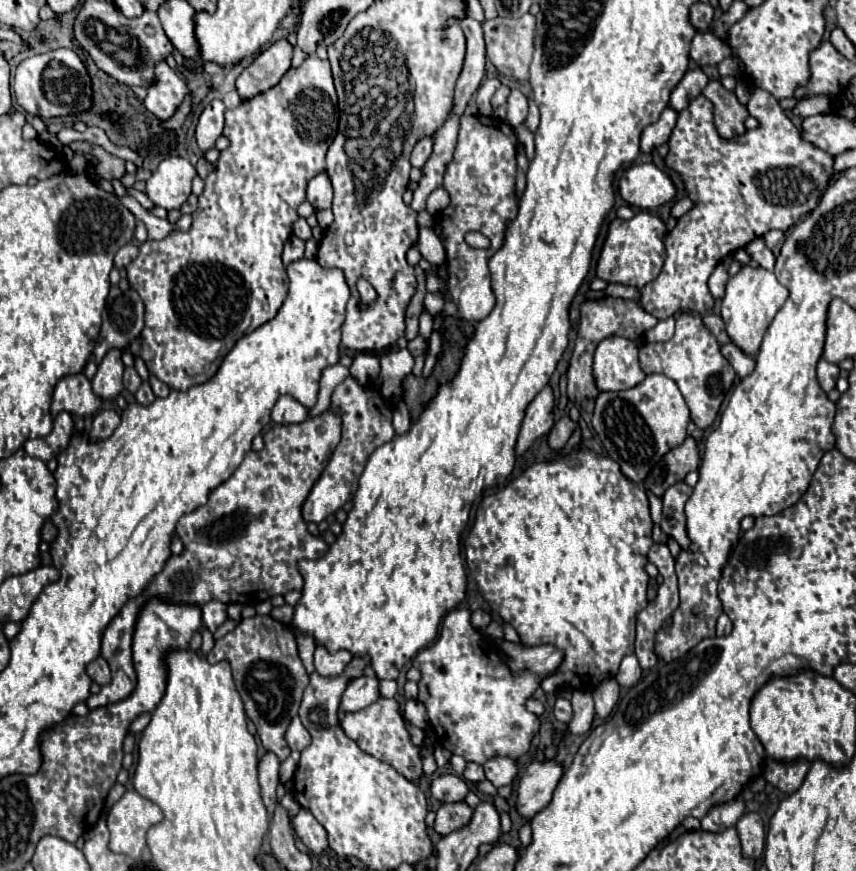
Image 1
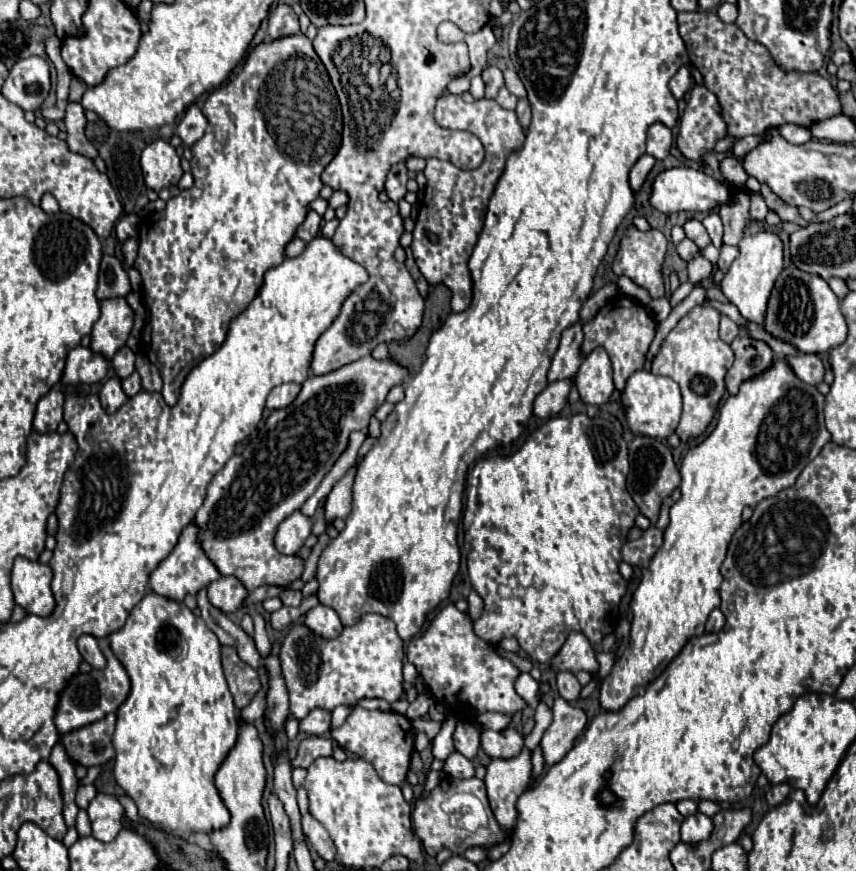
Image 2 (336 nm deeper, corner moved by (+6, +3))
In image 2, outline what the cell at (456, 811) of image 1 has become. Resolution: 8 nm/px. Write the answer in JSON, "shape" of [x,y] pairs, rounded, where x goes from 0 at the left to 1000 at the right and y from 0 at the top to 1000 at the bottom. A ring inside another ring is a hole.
{"shape":[[[550,892],[548,894],[522,894],[520,899],[511,901],[504,910],[499,910],[494,917],[489,917],[485,922],[485,929],[482,929],[482,952],[485,952],[485,959],[492,963],[494,968],[494,975],[499,982],[511,982],[515,975],[525,975],[529,982],[541,982],[548,972],[553,970],[576,970],[576,968],[583,968],[590,963],[590,959],[585,959],[585,952],[581,952],[581,943],[576,940],[576,936],[571,936],[571,947],[569,949],[562,949],[557,952],[555,956],[548,956],[539,949],[529,949],[525,945],[525,938],[515,931],[515,922],[527,915],[529,910],[553,910],[557,917],[562,920],[569,920],[569,913],[567,913],[567,901],[564,897],[557,892]]]}

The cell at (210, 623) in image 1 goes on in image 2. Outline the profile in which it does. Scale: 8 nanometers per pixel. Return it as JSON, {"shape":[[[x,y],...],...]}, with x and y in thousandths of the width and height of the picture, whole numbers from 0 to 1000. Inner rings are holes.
{"shape":[[[258,662],[254,667],[249,667],[244,674],[242,674],[242,685],[244,690],[258,699],[261,704],[270,704],[275,701],[282,690],[289,685],[289,676],[282,672],[279,665],[275,662]]]}

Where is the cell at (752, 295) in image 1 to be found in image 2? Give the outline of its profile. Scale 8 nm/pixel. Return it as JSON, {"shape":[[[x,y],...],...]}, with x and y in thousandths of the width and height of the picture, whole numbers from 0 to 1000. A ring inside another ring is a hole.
{"shape":[[[889,265],[884,270],[870,270],[863,279],[863,288],[863,295],[856,300],[842,323],[842,334],[873,369],[891,371],[901,332],[915,309],[915,279],[905,268]]]}

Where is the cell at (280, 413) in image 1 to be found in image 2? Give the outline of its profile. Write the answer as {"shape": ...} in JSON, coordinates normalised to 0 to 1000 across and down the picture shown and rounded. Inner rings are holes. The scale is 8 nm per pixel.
{"shape":[[[331,440],[326,444],[321,444],[314,456],[312,456],[312,470],[331,470],[335,465],[340,465],[345,460],[345,456],[349,454],[352,442],[347,440]]]}

